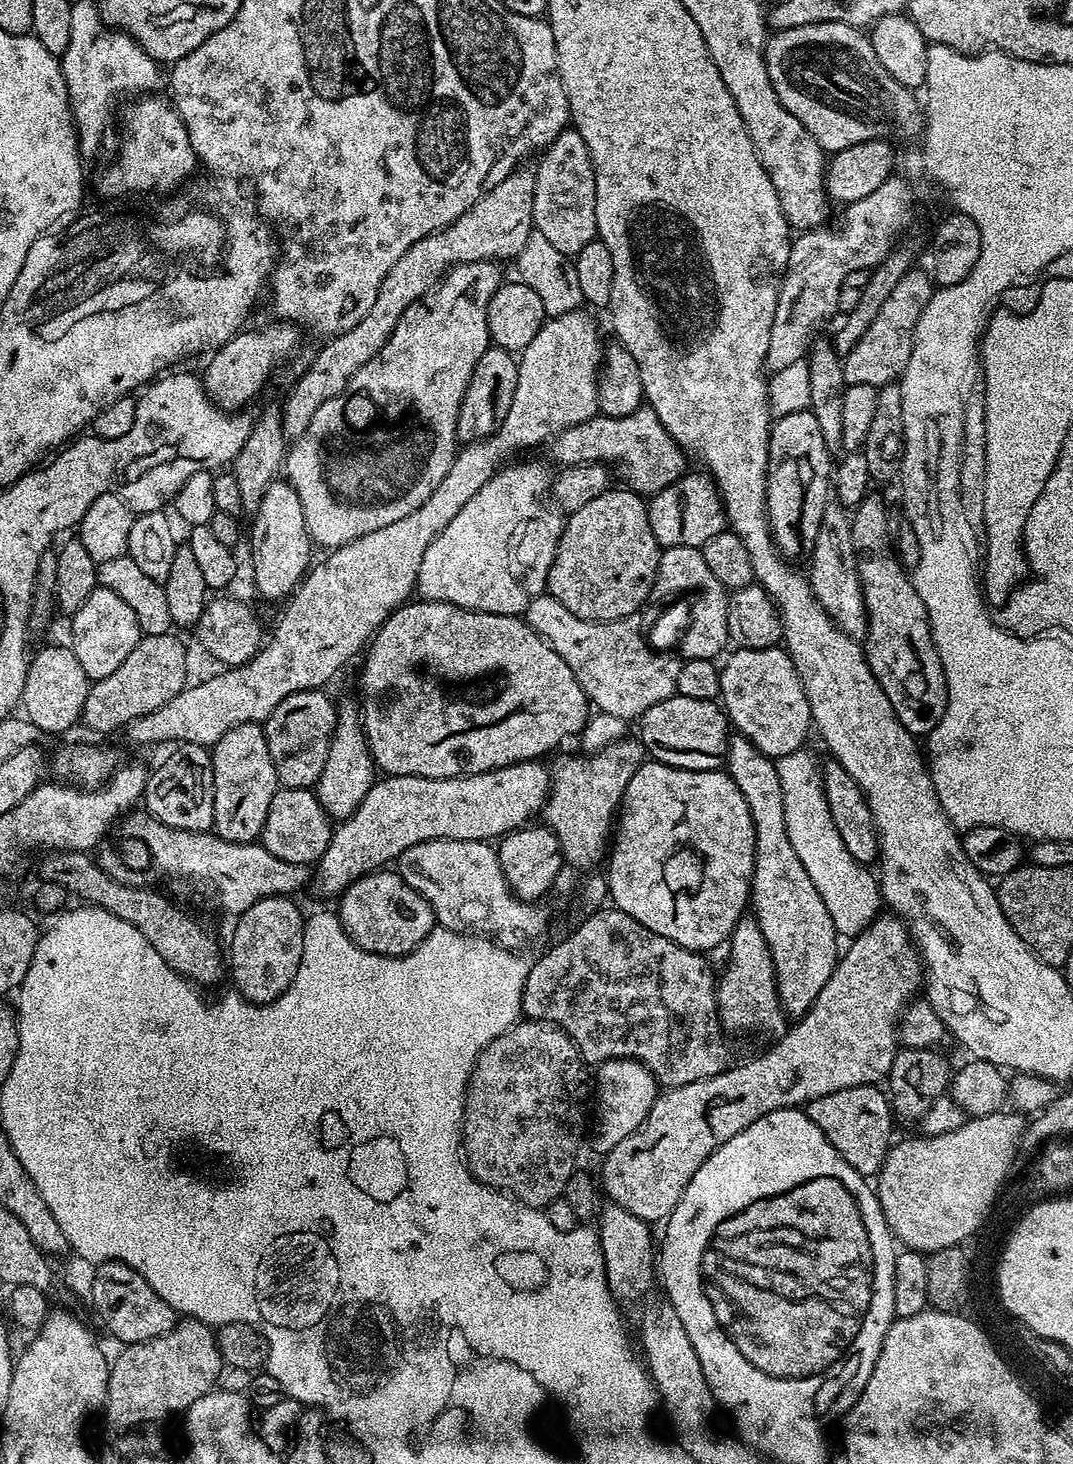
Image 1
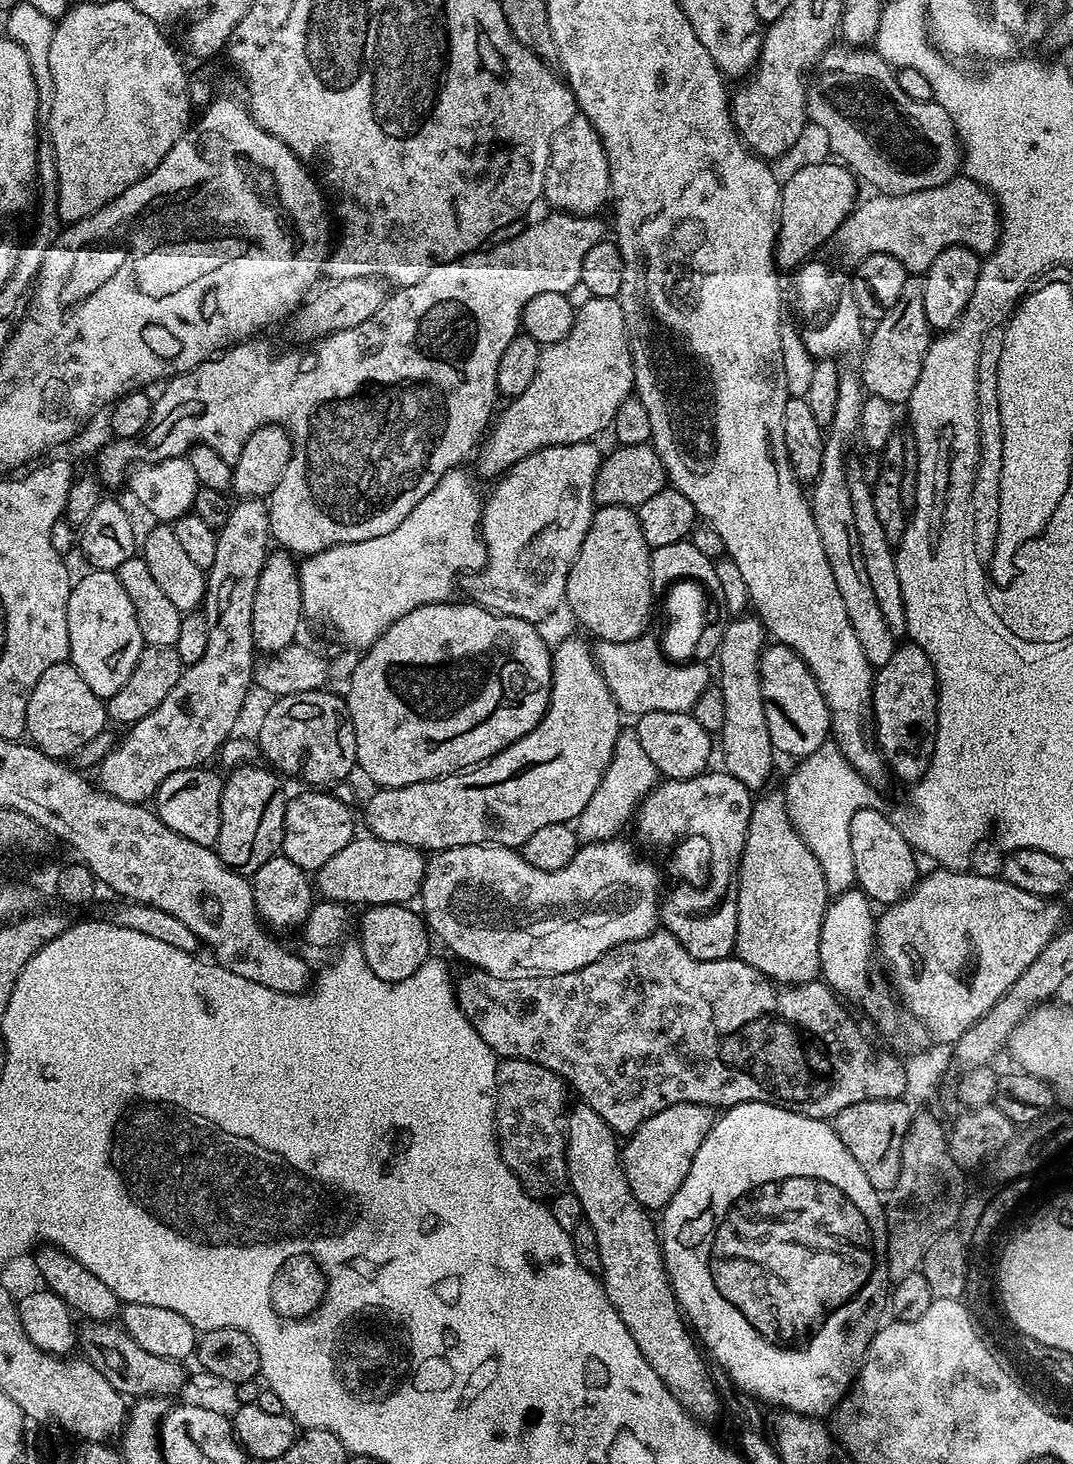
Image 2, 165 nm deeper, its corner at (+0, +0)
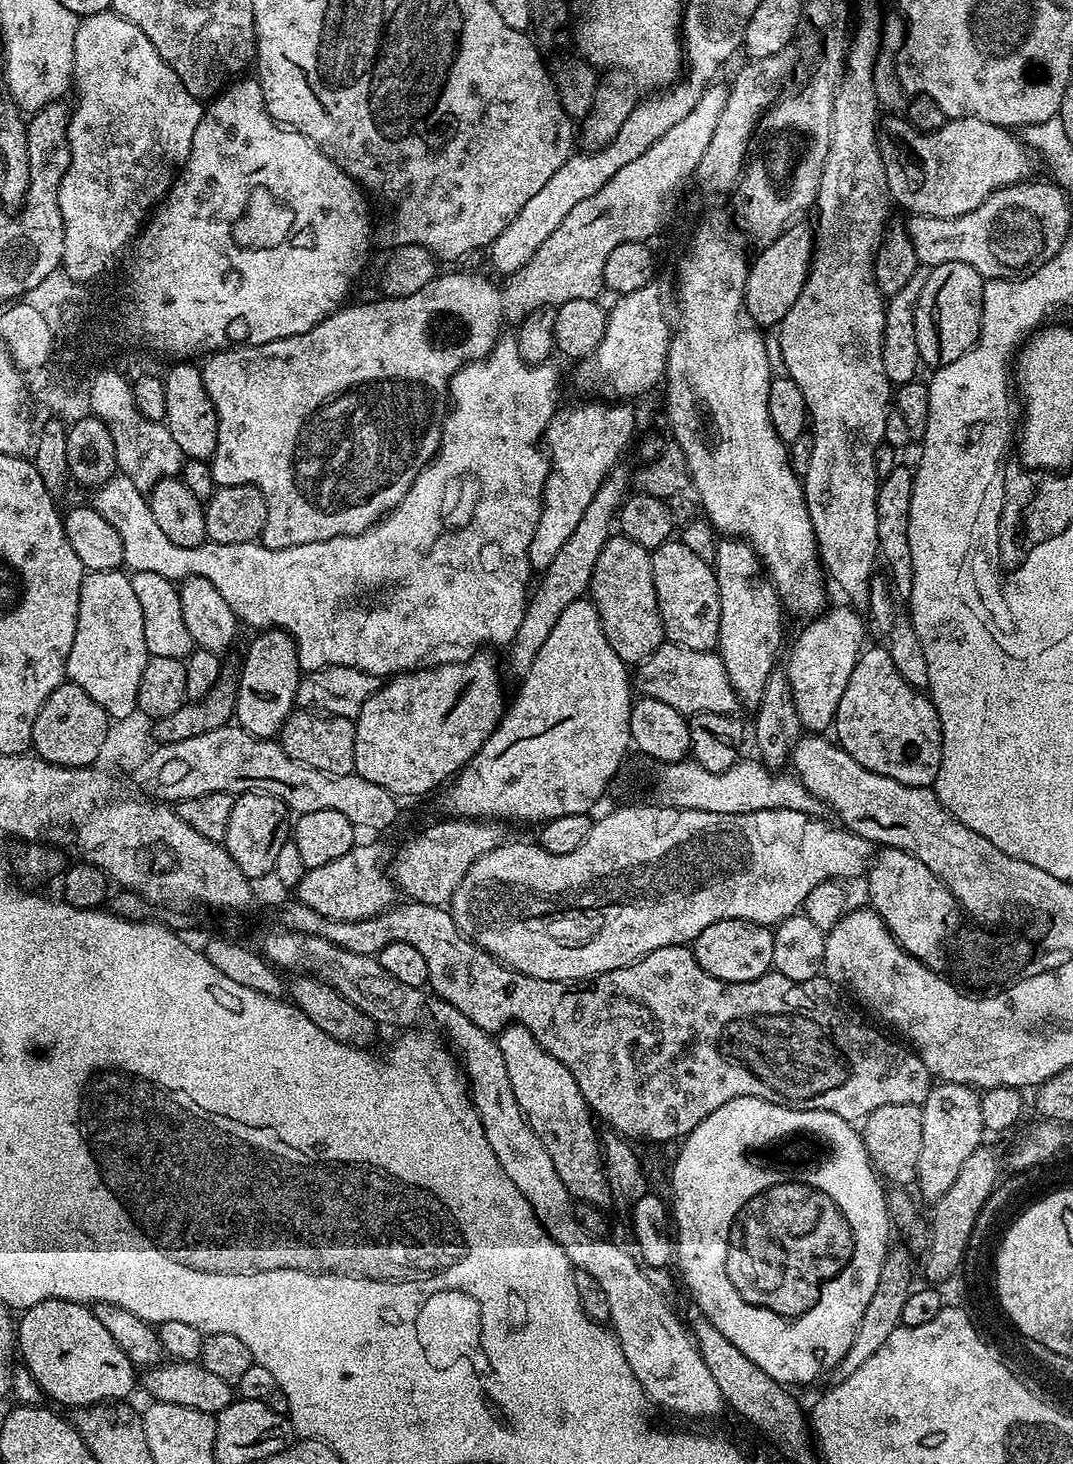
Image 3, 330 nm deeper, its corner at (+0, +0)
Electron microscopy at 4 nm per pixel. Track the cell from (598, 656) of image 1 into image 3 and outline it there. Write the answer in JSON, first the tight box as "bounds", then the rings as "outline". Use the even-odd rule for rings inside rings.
{"bounds":[634,642,738,714],"outline":[[[665,642],[635,669],[634,684],[641,697],[649,696],[658,702],[666,702],[666,706],[674,706],[674,710],[685,714],[732,714],[738,708],[736,691],[730,684],[724,659],[715,651],[686,650],[677,644]]]}

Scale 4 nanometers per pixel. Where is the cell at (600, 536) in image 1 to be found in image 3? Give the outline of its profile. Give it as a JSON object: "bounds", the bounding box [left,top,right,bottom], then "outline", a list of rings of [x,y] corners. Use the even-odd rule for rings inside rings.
{"bounds":[590,534,665,666],"outline":[[[622,534],[609,536],[598,566],[594,566],[594,578],[590,599],[598,610],[606,642],[614,646],[614,654],[629,666],[638,666],[650,658],[665,643],[664,623],[658,610],[658,598],[654,594],[651,551]]]}

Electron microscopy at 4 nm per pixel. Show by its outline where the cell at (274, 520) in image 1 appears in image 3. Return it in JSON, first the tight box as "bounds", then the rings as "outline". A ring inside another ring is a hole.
{"bounds":[234,628,302,738],"outline":[[[270,628],[253,636],[256,637],[238,671],[234,720],[252,735],[272,738],[288,723],[288,717],[297,707],[296,691],[302,679],[302,669],[290,633]]]}

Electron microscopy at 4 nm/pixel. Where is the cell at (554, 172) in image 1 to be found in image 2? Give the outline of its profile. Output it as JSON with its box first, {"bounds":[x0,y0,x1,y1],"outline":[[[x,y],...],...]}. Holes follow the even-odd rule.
{"bounds":[543,114,611,216],"outline":[[[578,114],[570,118],[570,122],[566,122],[566,126],[562,126],[558,134],[554,134],[554,142],[550,146],[543,194],[543,199],[548,200],[547,207],[557,212],[568,212],[572,216],[590,216],[599,213],[598,210],[604,203],[609,203],[611,186],[608,159],[604,153],[598,130],[594,130],[594,126],[584,116]]]}

